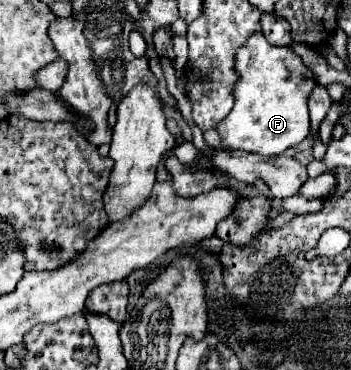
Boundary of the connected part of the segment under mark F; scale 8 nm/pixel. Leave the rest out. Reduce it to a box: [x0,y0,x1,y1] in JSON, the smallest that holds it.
[217,34,317,158]

